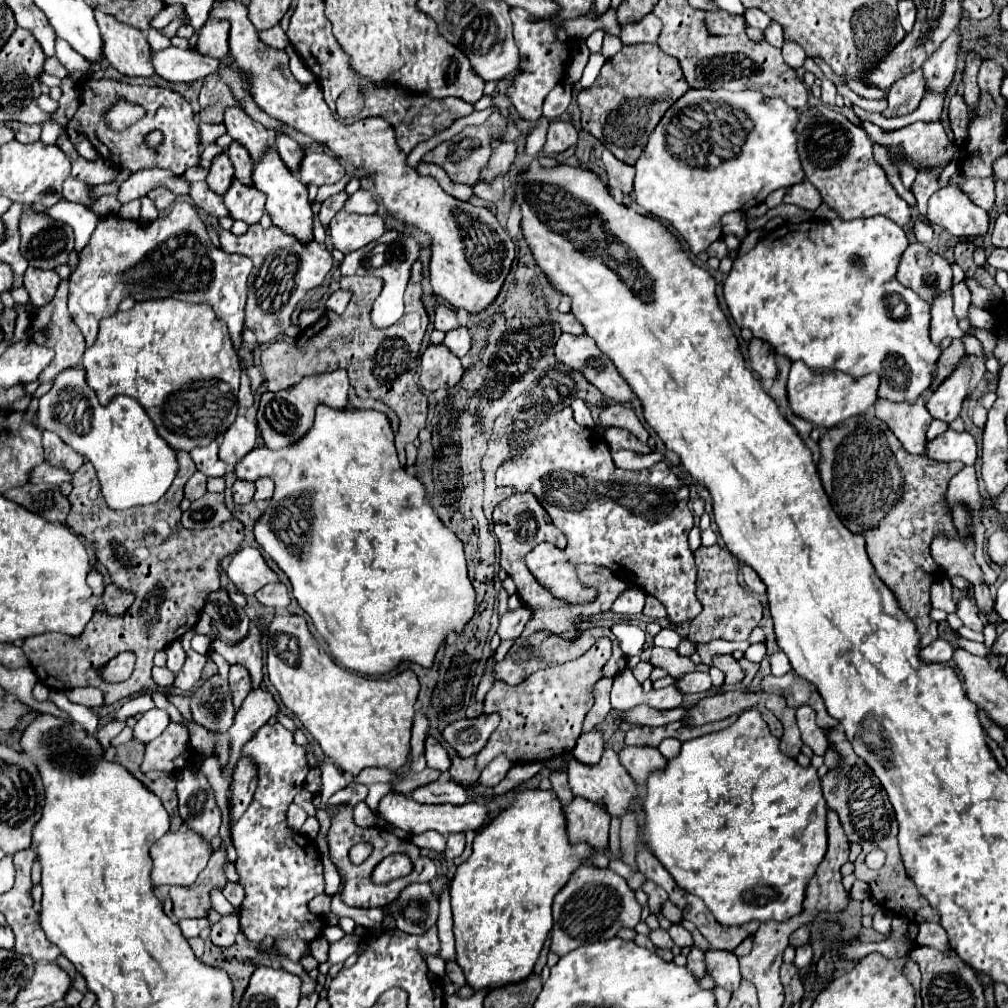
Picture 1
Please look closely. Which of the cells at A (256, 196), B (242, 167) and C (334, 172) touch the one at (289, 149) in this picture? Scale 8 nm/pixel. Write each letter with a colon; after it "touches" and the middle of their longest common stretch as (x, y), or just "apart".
A: apart
B: apart
C: touches (299, 161)

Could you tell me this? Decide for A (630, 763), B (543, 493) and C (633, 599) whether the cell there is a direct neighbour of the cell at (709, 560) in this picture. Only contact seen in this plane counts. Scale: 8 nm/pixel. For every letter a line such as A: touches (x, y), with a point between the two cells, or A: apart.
A: apart
B: touches (695, 588)
C: apart

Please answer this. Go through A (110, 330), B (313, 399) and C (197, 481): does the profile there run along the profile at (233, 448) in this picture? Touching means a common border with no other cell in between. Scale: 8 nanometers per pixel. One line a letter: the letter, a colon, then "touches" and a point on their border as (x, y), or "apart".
A: touches (230, 425)
B: touches (257, 429)
C: apart

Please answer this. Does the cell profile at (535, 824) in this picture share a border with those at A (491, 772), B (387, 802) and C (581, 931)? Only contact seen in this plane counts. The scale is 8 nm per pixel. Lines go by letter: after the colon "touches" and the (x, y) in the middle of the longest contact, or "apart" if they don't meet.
A: apart
B: touches (484, 825)
C: touches (558, 892)

